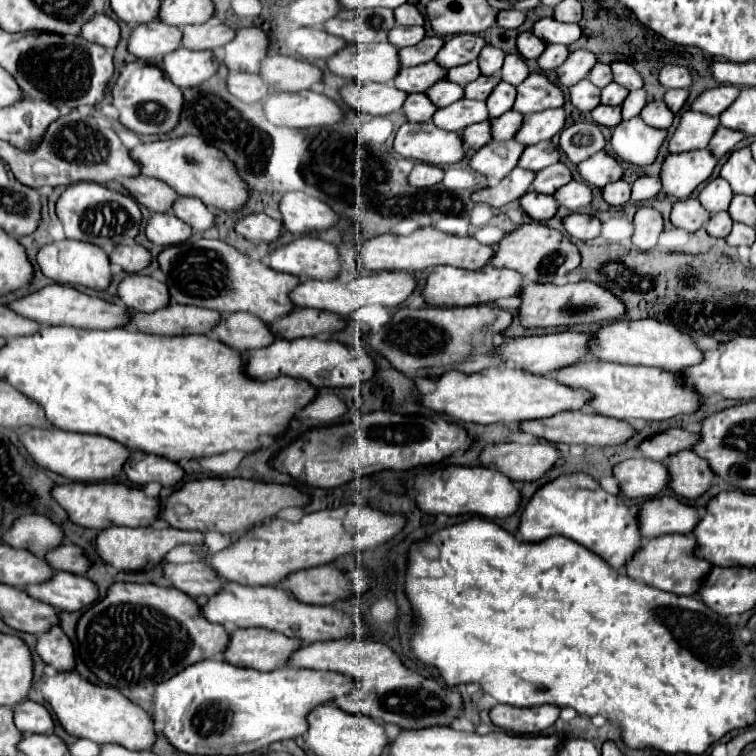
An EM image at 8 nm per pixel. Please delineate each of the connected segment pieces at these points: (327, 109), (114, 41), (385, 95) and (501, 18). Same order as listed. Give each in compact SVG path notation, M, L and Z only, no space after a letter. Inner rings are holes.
M312 90L274 94L264 100L264 112L272 124L288 128L328 126L344 120L342 108L332 98Z
M96 14L88 24L84 24L80 36L92 44L100 44L104 48L114 50L120 42L120 26L112 18Z
M348 84L340 90L346 104L368 112L372 116L386 116L398 112L406 100L406 92L394 88L392 84Z
M520 10L498 12L498 26L502 26L502 28L518 28L524 20L526 20L526 14Z

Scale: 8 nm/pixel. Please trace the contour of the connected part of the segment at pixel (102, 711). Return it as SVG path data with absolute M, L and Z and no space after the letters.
M58 672L44 676L38 684L44 700L50 702L54 714L70 736L88 738L98 744L120 744L128 750L150 750L156 742L154 718L110 686L96 686L76 672Z

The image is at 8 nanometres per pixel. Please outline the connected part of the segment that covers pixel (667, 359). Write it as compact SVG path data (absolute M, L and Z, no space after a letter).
M614 320L608 322L596 338L596 348L590 348L590 352L596 358L608 360L608 362L622 362L622 364L640 364L640 366L656 366L666 368L670 372L684 372L690 366L700 364L704 358L702 350L694 344L694 340L674 328L672 324L658 322L658 320Z

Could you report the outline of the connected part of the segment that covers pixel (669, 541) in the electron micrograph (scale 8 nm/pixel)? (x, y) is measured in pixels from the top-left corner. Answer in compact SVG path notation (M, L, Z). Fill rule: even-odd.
M666 534L652 538L626 564L626 574L636 582L644 582L658 590L696 594L704 584L708 570L712 570L712 564L708 564L708 560L700 560L700 556L692 556L692 548L696 548L696 538L692 534Z

